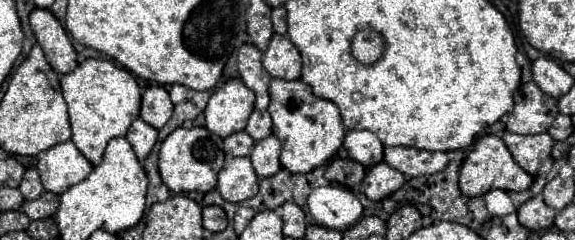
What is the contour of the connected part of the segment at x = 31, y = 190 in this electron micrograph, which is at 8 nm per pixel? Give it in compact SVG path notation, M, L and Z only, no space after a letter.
M27 169L21 185L19 185L19 191L23 193L25 199L37 199L45 189L41 185L41 177L37 173L37 169Z

